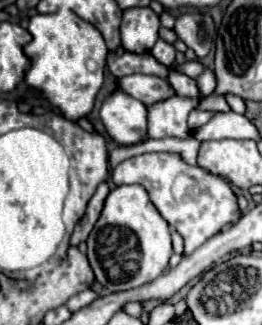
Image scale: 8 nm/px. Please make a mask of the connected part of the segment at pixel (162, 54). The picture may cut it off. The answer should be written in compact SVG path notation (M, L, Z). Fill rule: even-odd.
M162 38L154 44L154 48L150 50L150 54L152 54L158 62L162 62L162 64L166 64L166 66L174 66L176 48L174 48L172 44L168 44L166 40L162 40Z

